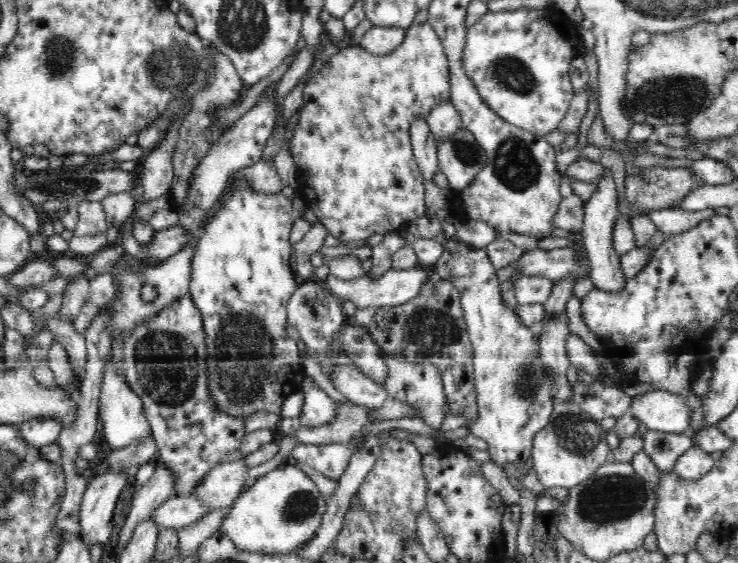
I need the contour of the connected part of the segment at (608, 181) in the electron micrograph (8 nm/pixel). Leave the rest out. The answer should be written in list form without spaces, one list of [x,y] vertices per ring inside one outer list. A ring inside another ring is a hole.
[[[605,169],[605,174],[596,182],[596,192],[584,204],[584,222],[581,230],[588,265],[590,265],[590,280],[598,290],[604,292],[622,292],[626,282],[621,267],[621,255],[613,247],[613,228],[619,216],[616,184],[611,171]]]

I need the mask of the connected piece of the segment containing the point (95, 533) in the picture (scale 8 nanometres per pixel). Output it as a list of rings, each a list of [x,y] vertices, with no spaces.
[[[104,471],[89,480],[80,508],[80,532],[74,533],[86,545],[107,542],[114,530],[114,509],[128,482],[126,471]]]

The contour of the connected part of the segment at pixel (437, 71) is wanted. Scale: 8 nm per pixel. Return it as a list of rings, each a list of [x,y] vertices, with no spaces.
[[[427,21],[424,24],[412,23],[407,29],[406,39],[394,48],[392,52],[384,55],[375,55],[359,45],[346,46],[337,54],[334,54],[328,62],[325,62],[322,70],[316,72],[312,78],[302,85],[303,103],[299,108],[298,123],[294,127],[292,137],[289,140],[289,152],[297,169],[298,194],[305,208],[309,208],[318,218],[318,222],[340,241],[351,240],[366,241],[372,234],[386,234],[390,230],[404,229],[405,225],[414,219],[424,216],[427,211],[425,201],[424,178],[420,173],[417,162],[412,156],[410,144],[410,122],[416,118],[426,118],[434,104],[450,100],[451,84],[448,57],[442,41],[436,35],[434,28]]]

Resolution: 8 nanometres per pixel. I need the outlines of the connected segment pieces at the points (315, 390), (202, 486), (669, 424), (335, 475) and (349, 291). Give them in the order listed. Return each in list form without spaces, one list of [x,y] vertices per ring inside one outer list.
[[[306,378],[302,386],[305,398],[299,416],[301,427],[324,427],[337,416],[339,404],[323,392],[312,378]]]
[[[243,458],[231,463],[218,464],[196,486],[192,495],[210,508],[210,511],[230,507],[238,498],[245,482],[248,465]]]
[[[654,390],[640,397],[633,397],[629,412],[650,430],[690,434],[690,420],[693,412],[687,406],[687,399],[667,391]]]
[[[331,443],[324,445],[300,445],[293,449],[290,456],[292,462],[304,462],[318,470],[326,478],[339,480],[344,474],[352,457],[352,450],[346,443]]]
[[[412,267],[407,269],[394,269],[390,268],[388,272],[384,272],[382,276],[373,278],[369,274],[364,274],[356,280],[342,280],[328,274],[324,284],[329,287],[332,294],[334,294],[340,303],[350,301],[354,303],[356,308],[372,307],[389,307],[400,304],[406,304],[408,300],[412,300],[414,296],[418,296],[418,292],[422,290],[424,282],[428,282],[433,276],[433,273],[428,273],[422,268]]]

